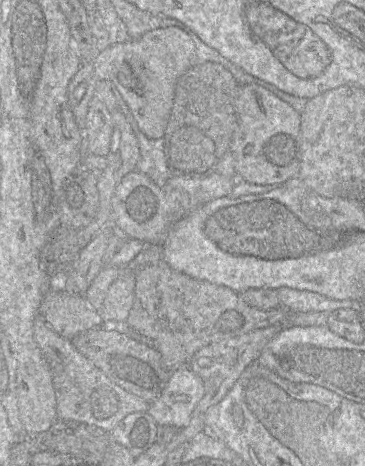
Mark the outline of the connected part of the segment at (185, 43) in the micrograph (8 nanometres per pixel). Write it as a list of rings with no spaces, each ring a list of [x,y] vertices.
[[[177,27],[159,28],[149,31],[136,40],[110,45],[92,62],[82,62],[68,85],[68,102],[79,129],[84,133],[88,105],[95,95],[96,84],[101,80],[110,81],[132,112],[139,129],[149,139],[163,138],[170,117],[177,80],[194,66],[195,46],[190,37]]]

